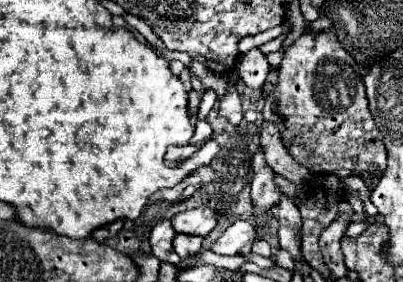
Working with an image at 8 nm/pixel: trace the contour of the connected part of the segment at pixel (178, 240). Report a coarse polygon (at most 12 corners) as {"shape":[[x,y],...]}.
{"shape":[[177,234],[173,240],[179,258],[201,250],[203,238]]}

